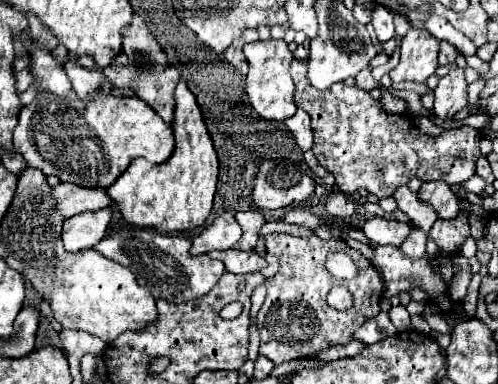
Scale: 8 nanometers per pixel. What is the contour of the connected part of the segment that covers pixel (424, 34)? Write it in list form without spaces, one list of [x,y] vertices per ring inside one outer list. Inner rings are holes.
[[[409,29],[401,39],[401,61],[389,73],[393,83],[417,81],[423,83],[437,69],[439,41],[427,29]]]

